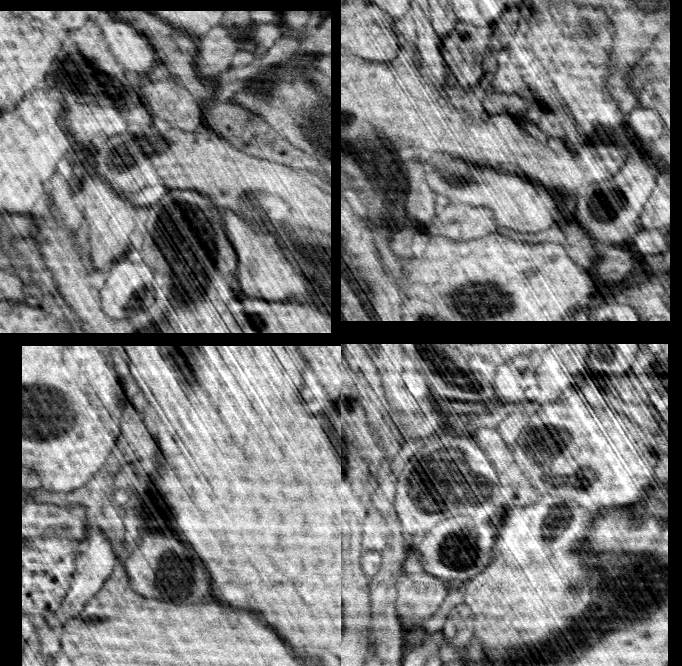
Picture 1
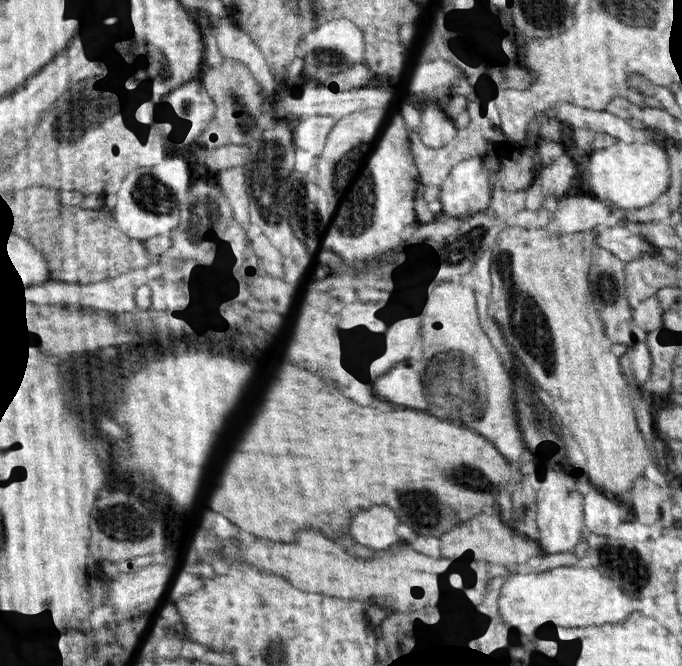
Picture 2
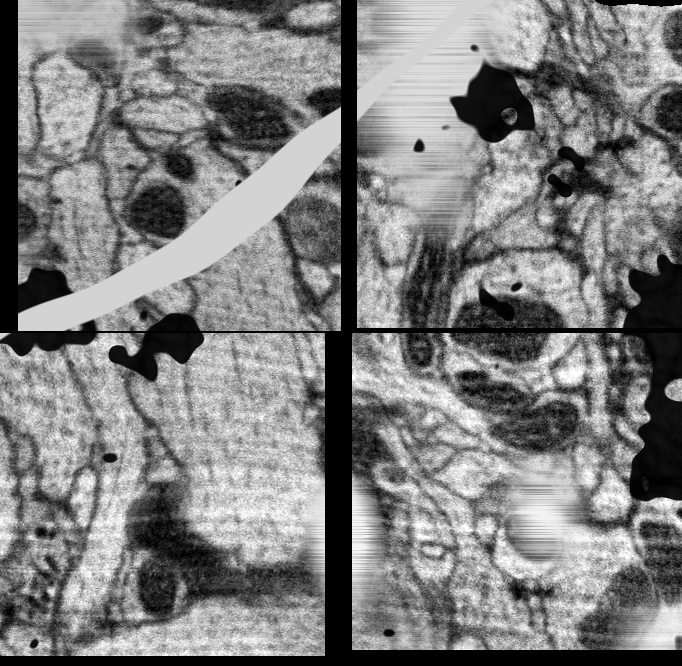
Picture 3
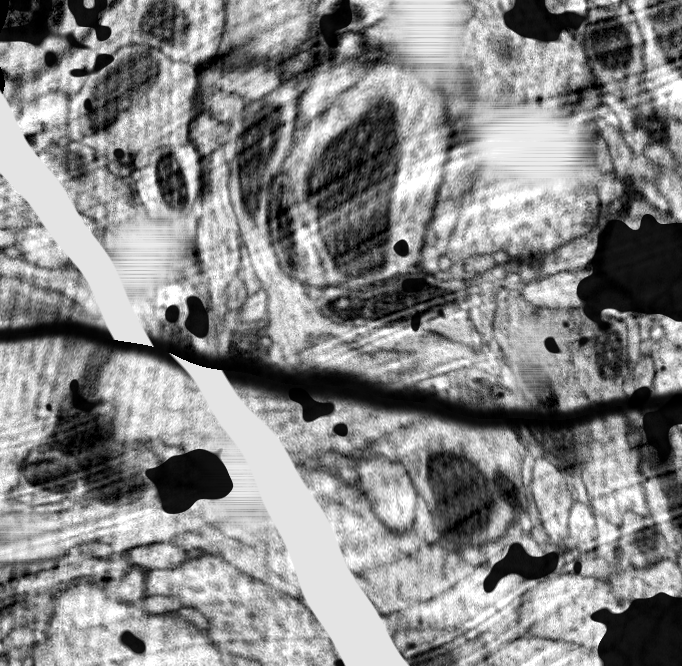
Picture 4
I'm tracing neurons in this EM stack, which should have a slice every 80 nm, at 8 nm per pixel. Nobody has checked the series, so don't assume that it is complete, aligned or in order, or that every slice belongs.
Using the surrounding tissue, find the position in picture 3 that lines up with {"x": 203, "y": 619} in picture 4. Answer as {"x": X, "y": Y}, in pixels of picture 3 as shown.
{"x": 32, "y": 438}

